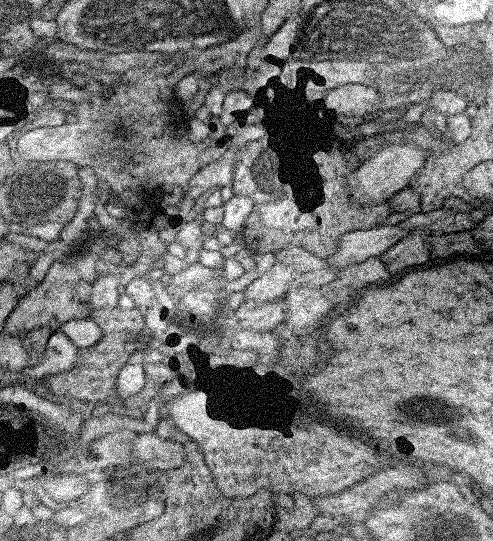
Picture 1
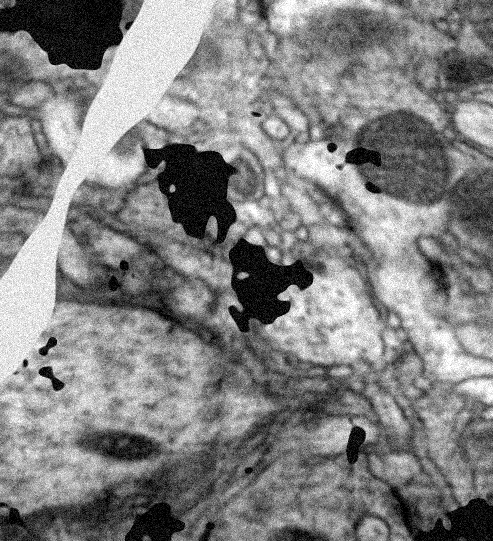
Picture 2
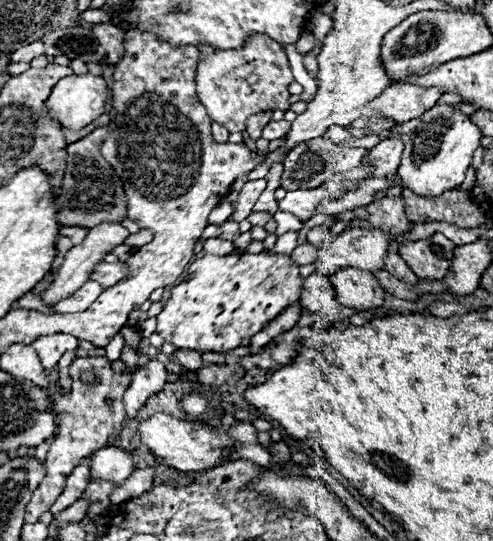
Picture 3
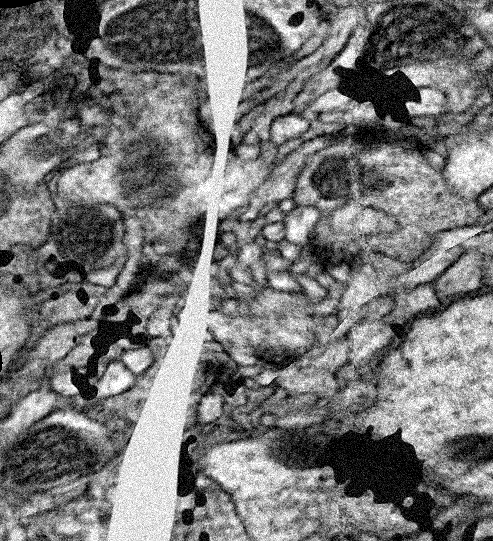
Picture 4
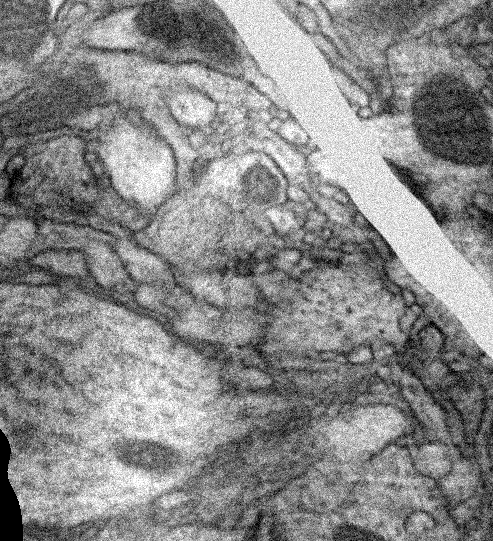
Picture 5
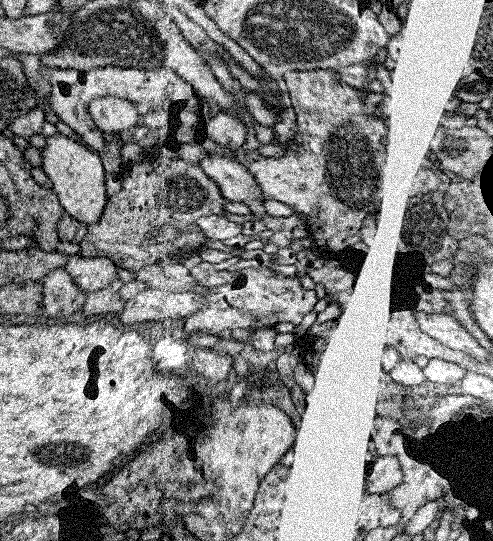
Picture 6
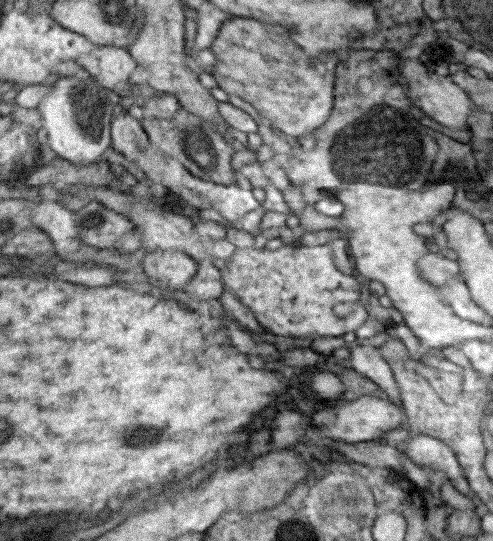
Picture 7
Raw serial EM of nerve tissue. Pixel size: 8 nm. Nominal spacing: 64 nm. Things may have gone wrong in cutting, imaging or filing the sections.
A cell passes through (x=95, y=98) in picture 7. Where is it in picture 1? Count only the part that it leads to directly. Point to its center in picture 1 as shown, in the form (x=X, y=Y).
(x=376, y=181)

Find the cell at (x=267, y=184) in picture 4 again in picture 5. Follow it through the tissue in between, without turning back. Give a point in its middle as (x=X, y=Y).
(x=293, y=164)

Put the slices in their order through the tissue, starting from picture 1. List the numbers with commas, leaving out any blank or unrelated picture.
1, 4, 6, 5, 2, 3, 7

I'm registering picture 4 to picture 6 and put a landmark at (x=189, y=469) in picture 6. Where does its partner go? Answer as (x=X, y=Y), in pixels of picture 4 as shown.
(x=309, y=478)

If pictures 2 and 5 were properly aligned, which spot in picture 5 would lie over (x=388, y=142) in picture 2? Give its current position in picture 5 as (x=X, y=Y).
(x=436, y=108)

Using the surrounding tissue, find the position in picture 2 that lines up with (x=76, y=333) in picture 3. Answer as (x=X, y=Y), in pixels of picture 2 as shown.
(x=466, y=375)

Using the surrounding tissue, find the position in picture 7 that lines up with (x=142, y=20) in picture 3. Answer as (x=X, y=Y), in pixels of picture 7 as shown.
(x=382, y=41)

